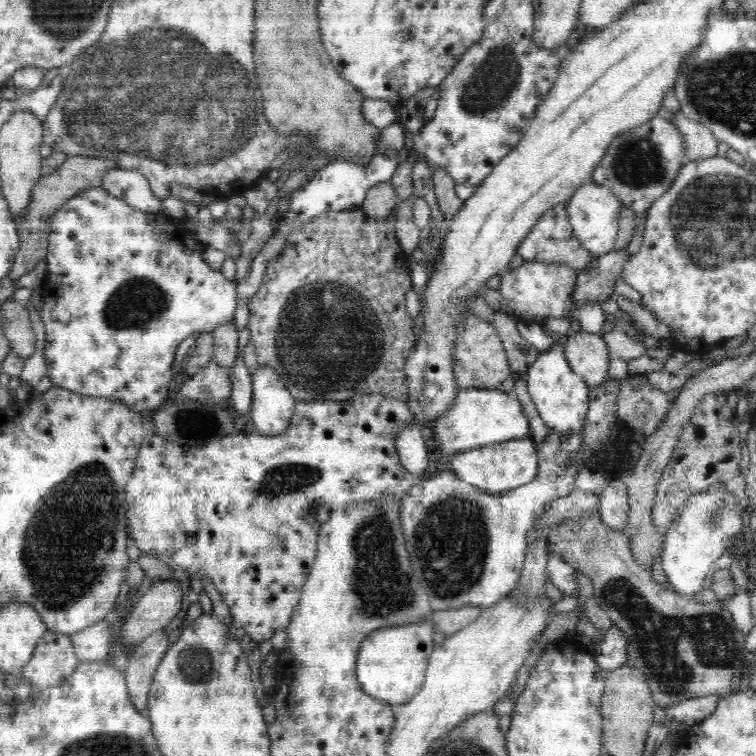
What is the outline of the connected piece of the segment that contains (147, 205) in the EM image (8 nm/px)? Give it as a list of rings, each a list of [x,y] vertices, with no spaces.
[[[112,167],[104,173],[101,187],[136,210],[154,214],[163,212],[162,199],[152,192],[146,177],[136,169]]]

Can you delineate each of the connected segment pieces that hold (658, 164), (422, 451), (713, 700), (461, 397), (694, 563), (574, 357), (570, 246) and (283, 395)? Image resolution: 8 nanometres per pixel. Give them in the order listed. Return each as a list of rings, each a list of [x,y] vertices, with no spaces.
[[[660,115],[654,116],[652,120],[632,128],[630,132],[618,134],[610,144],[608,150],[604,154],[604,158],[600,160],[598,168],[592,172],[591,181],[599,185],[609,188],[628,209],[635,212],[635,220],[642,220],[648,209],[674,182],[680,168],[684,163],[684,137],[680,135],[680,131],[676,129],[672,121],[668,121]]]
[[[416,424],[404,426],[396,434],[395,451],[404,468],[419,480],[428,466],[428,448],[421,428]]]
[[[710,694],[710,696],[684,700],[674,706],[668,706],[665,713],[669,721],[676,723],[685,721],[688,725],[694,725],[708,718],[716,710],[720,699],[721,697],[717,694]]]
[[[501,388],[459,389],[452,408],[446,410],[446,414],[442,414],[438,419],[433,425],[432,437],[437,441],[437,449],[444,455],[453,454],[454,456],[466,450],[492,443],[526,439],[530,432],[530,422],[528,422],[516,393],[506,393]]]
[[[716,482],[708,492],[702,494],[694,494],[692,498],[688,498],[686,506],[680,510],[680,514],[676,516],[676,520],[668,526],[665,532],[665,544],[661,554],[661,564],[664,574],[673,590],[685,598],[691,598],[694,594],[700,594],[703,590],[704,581],[716,568],[717,560],[726,551],[734,549],[734,542],[736,542],[736,534],[742,532],[744,527],[742,522],[742,513],[738,510],[736,499],[732,497],[725,488],[726,484],[719,484]]]
[[[583,331],[568,334],[564,346],[572,371],[581,376],[591,389],[600,387],[610,364],[605,340],[601,336]]]
[[[560,202],[558,206],[552,206],[548,212],[544,212],[540,216],[540,220],[532,226],[528,236],[520,242],[516,252],[526,261],[559,263],[578,271],[578,276],[582,272],[584,274],[591,272],[589,275],[592,276],[594,268],[596,268],[596,263],[594,263],[596,256],[590,253],[574,236],[572,225],[565,209],[566,205],[566,202]]]
[[[260,366],[252,375],[253,401],[249,415],[255,431],[278,436],[288,426],[297,401],[272,368]]]

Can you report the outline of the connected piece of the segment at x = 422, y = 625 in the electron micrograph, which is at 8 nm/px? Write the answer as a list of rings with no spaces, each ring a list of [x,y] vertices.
[[[431,619],[372,631],[357,654],[355,673],[362,690],[386,704],[407,703],[423,686],[428,661],[436,647],[434,632]]]

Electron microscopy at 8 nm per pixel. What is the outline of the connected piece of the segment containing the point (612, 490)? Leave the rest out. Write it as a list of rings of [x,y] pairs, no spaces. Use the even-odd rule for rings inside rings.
[[[612,476],[601,492],[599,515],[610,530],[626,535],[628,524],[629,490],[620,477]]]

